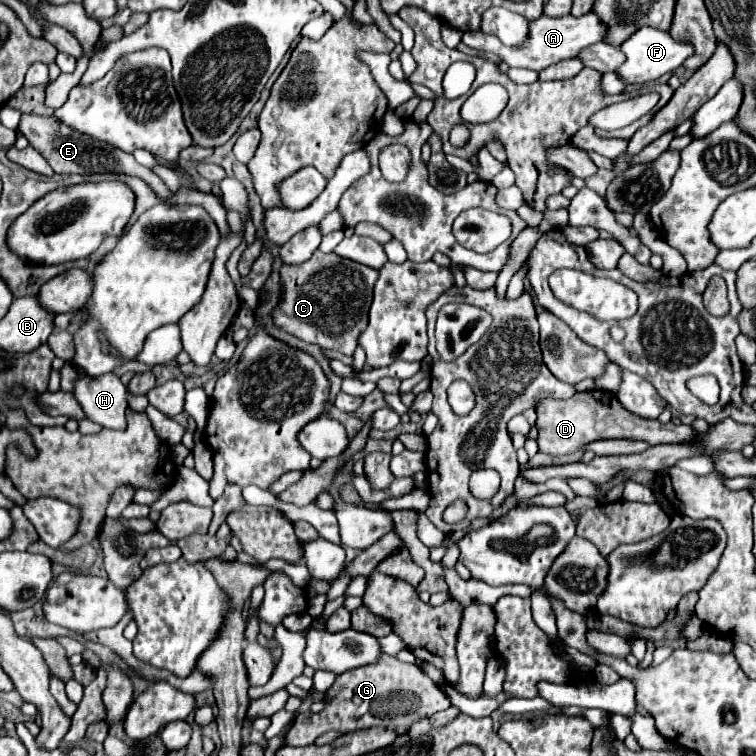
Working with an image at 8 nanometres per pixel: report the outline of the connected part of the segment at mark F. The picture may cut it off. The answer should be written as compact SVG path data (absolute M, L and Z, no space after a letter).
M640 27L636 33L632 33L624 43L622 43L622 51L626 55L626 61L620 65L620 77L632 85L632 83L646 83L646 81L654 81L658 77L662 77L668 71L674 71L676 67L680 67L688 57L692 57L694 47L686 41L676 41L670 31L660 31L654 27Z

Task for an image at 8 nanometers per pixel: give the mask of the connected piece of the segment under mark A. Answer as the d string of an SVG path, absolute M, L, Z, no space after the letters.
M588 11L582 17L574 17L574 15L548 17L548 15L542 15L540 19L530 23L530 37L528 37L528 43L524 43L524 47L506 47L498 39L494 39L494 35L486 35L482 31L464 33L462 43L466 43L472 49L478 49L478 51L496 53L510 67L524 67L524 69L542 71L542 69L546 69L546 67L550 67L562 59L576 59L584 47L590 47L598 41L604 41L606 33L608 33L608 27L604 25L604 21L594 11Z

